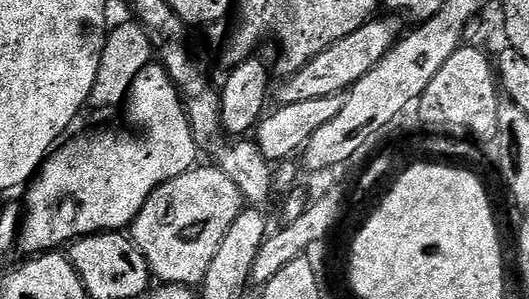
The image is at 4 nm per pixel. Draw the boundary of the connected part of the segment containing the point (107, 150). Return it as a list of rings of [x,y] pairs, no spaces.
[[[148,63],[137,74],[127,94],[127,106],[128,120],[141,132],[141,136],[124,137],[116,132],[92,132],[89,136],[78,137],[73,144],[65,143],[41,164],[38,175],[27,189],[28,208],[26,204],[22,212],[18,237],[19,251],[28,252],[24,254],[43,254],[63,249],[82,236],[95,236],[97,232],[119,232],[127,229],[136,220],[142,206],[146,206],[150,194],[154,194],[157,186],[170,182],[170,178],[178,178],[197,167],[198,149],[194,142],[194,134],[190,130],[184,101],[180,99],[176,83],[169,78],[168,71],[160,63]]]

